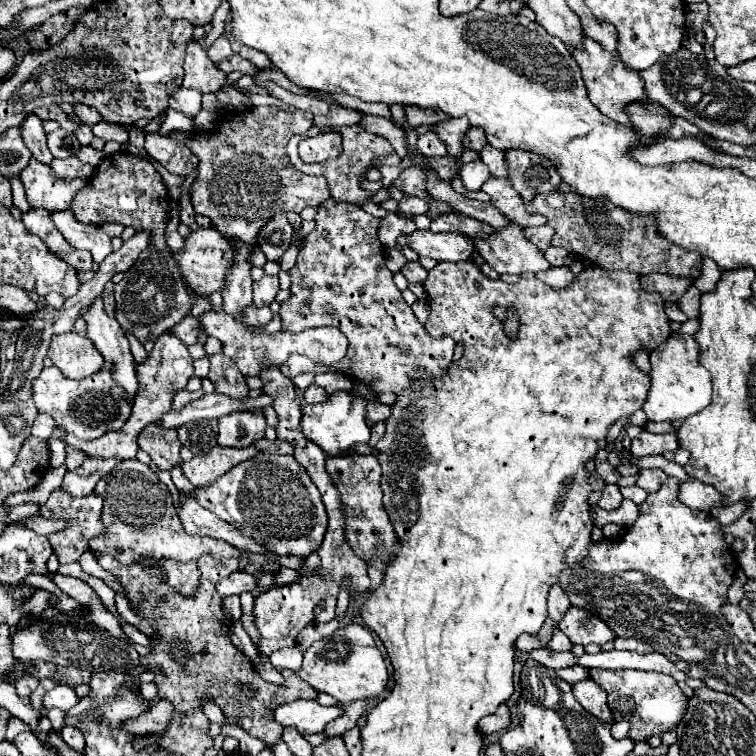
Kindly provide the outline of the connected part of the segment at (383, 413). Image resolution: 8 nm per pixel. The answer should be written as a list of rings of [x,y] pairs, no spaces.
[[[368,402],[368,406],[366,406],[366,424],[368,426],[374,426],[376,422],[384,422],[384,420],[388,420],[388,416],[390,416],[390,406],[386,406],[386,404],[380,404],[380,402]]]

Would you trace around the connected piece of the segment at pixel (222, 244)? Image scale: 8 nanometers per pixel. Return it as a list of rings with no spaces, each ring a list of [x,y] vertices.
[[[198,228],[196,232],[192,232],[186,238],[184,252],[174,254],[174,258],[180,266],[184,280],[190,282],[192,290],[202,296],[212,296],[214,292],[224,290],[224,276],[226,276],[228,268],[232,266],[236,252],[232,252],[232,244],[228,242],[228,238],[220,236],[220,232],[216,232],[216,228]]]

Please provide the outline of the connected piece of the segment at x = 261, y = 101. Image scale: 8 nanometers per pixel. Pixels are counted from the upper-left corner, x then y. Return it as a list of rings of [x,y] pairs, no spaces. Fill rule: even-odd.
[[[240,90],[240,92],[244,92],[246,96],[250,96],[250,100],[252,100],[252,104],[254,104],[254,106],[277,106],[280,107],[282,110],[291,113],[296,110],[293,106],[285,104],[281,100],[272,96],[260,96],[260,94],[254,94],[254,96],[252,96],[252,94],[248,94],[246,90]]]

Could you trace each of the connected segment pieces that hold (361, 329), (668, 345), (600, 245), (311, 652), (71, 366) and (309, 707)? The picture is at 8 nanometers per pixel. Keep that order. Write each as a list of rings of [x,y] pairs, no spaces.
[[[326,200],[320,204],[320,210],[314,218],[316,228],[308,236],[302,238],[302,246],[298,250],[298,260],[290,270],[292,296],[280,304],[280,318],[284,332],[304,332],[314,326],[336,326],[340,328],[350,346],[344,360],[340,360],[340,370],[346,374],[354,374],[356,378],[364,380],[376,394],[378,392],[394,392],[408,388],[412,380],[428,376],[442,376],[452,362],[454,354],[454,340],[444,338],[430,338],[424,326],[414,316],[412,308],[404,302],[402,292],[396,288],[392,280],[392,272],[386,268],[384,262],[384,246],[378,240],[380,218],[368,214],[364,208],[348,202]]]
[[[674,332],[664,344],[656,348],[656,352],[650,354],[652,386],[642,404],[642,410],[650,420],[652,418],[658,418],[658,422],[684,420],[710,404],[712,384],[706,368],[698,362],[698,356],[700,356],[700,348],[696,346],[694,336],[680,332]]]
[[[550,192],[550,194],[538,194],[532,202],[526,204],[526,210],[532,214],[542,214],[548,224],[556,230],[552,238],[552,246],[562,246],[582,258],[588,258],[590,262],[606,268],[606,270],[630,270],[636,274],[652,274],[652,272],[662,272],[670,276],[690,276],[692,266],[702,264],[702,256],[698,252],[684,250],[668,240],[664,240],[658,232],[650,216],[640,216],[640,214],[630,214],[622,208],[616,208],[612,202],[602,200],[602,198],[584,198],[574,192]]]
[[[360,624],[342,626],[330,638],[314,642],[304,652],[304,664],[298,676],[314,686],[318,692],[334,696],[340,704],[348,704],[368,696],[380,696],[388,684],[388,670],[382,652],[376,648],[370,630]]]
[[[67,332],[52,336],[48,358],[68,378],[86,378],[98,372],[104,364],[96,346],[87,336],[78,332]]]
[[[294,700],[276,708],[274,718],[282,726],[296,726],[302,734],[316,734],[326,728],[328,722],[338,718],[344,712],[344,706],[324,708],[316,700]]]

